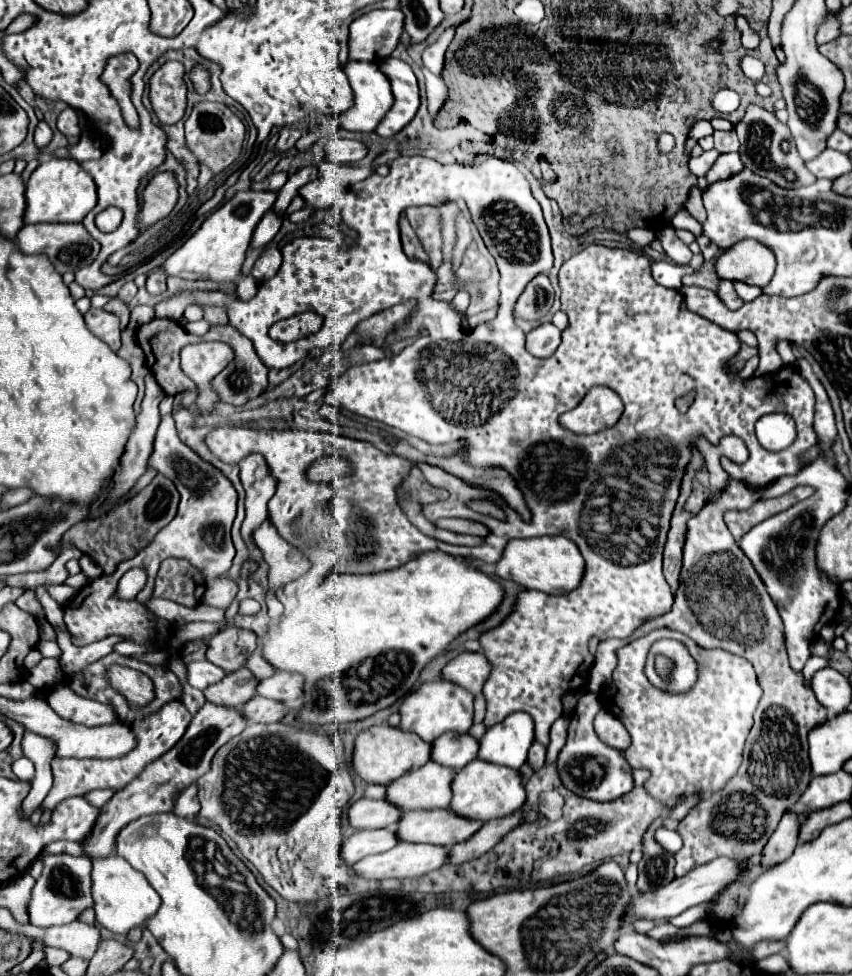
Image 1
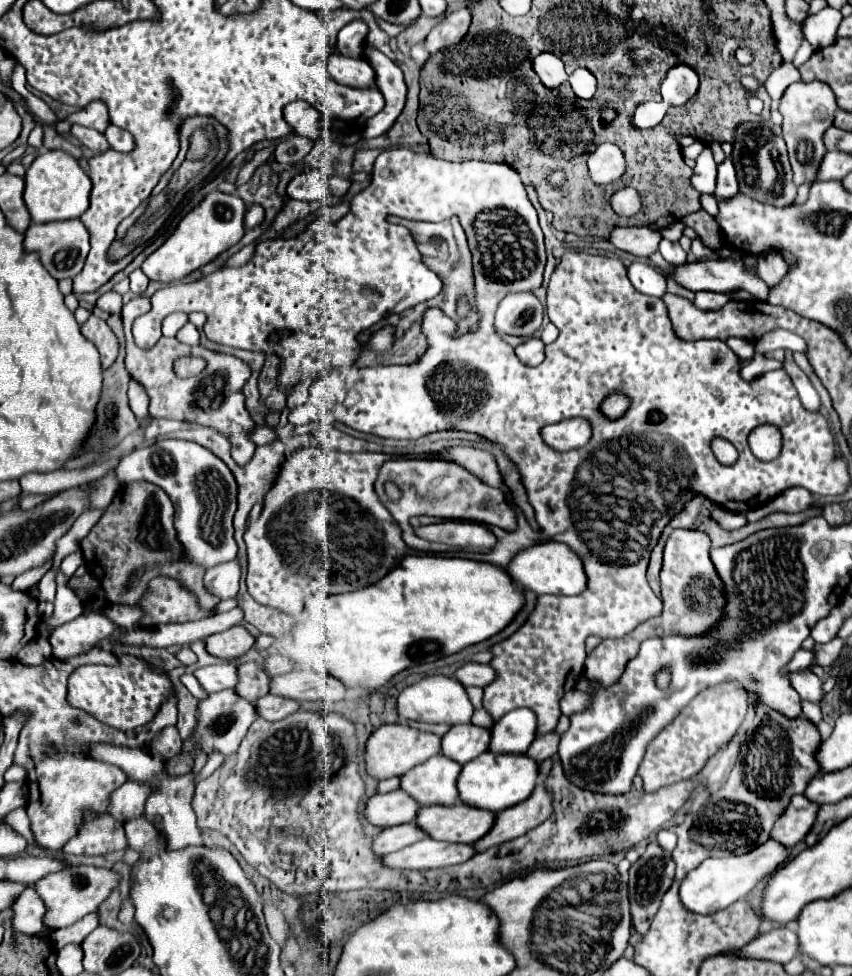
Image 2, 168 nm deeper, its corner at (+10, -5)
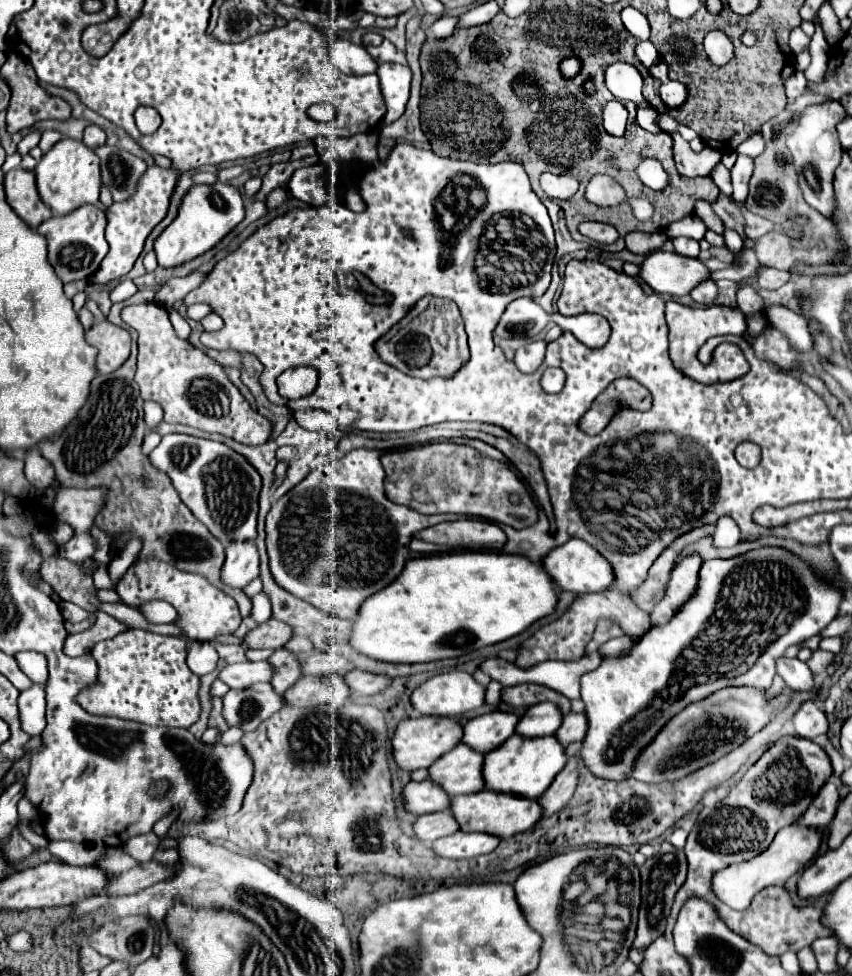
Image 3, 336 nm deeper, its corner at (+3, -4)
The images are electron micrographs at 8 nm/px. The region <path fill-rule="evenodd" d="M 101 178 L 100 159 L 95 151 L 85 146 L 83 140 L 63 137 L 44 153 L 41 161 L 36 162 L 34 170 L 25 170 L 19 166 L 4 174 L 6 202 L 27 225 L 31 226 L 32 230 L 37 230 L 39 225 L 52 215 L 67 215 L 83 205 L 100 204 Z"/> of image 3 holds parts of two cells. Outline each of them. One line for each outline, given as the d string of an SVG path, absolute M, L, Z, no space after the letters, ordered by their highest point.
M61 138L44 153L41 161L36 162L34 172L39 196L53 215L67 215L83 205L100 204L100 159L91 147L85 146L83 140Z
M19 166L8 171L4 174L4 191L7 204L32 230L37 230L43 221L52 217L50 207L39 196L34 170Z

